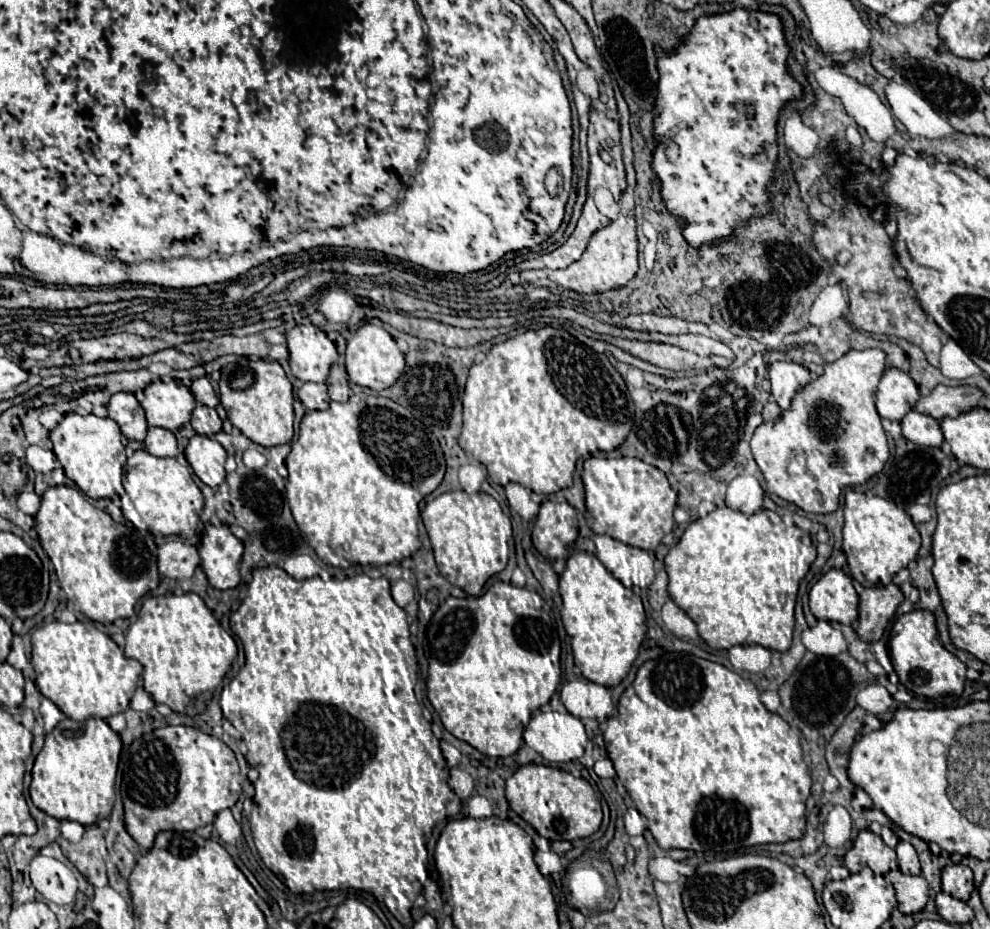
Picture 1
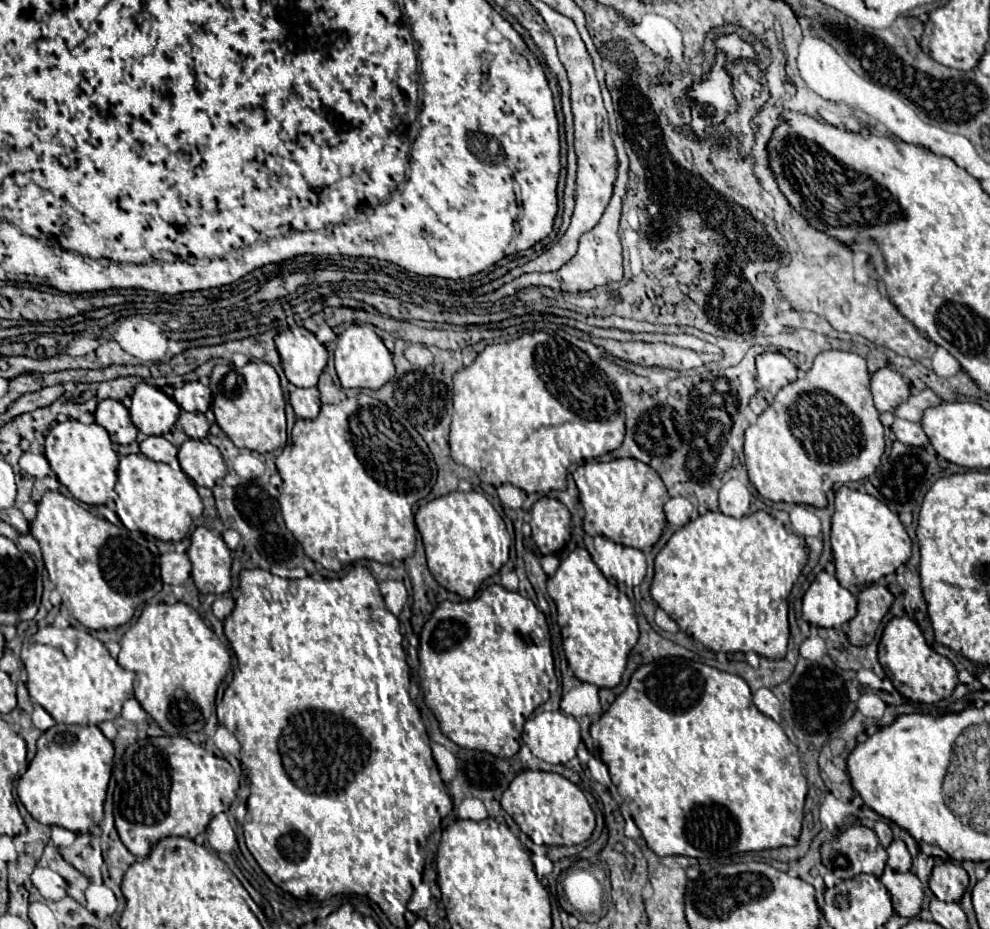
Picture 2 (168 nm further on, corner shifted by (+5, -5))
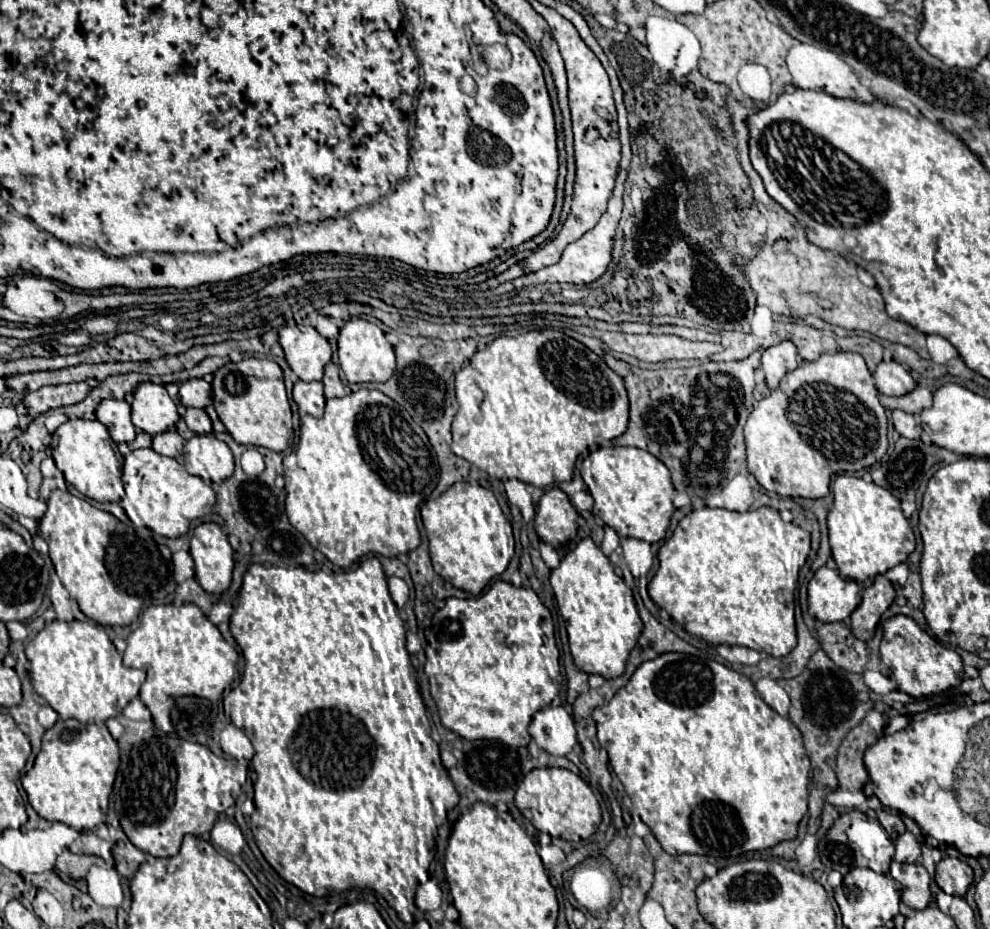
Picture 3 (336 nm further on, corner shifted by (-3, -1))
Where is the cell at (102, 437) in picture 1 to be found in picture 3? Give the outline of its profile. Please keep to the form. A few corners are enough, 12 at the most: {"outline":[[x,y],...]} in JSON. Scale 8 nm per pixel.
{"outline":[[68,419],[52,459],[82,495],[120,501],[122,455],[100,421]]}

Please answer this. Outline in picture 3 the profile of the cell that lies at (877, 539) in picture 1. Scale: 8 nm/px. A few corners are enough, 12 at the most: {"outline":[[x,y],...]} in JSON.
{"outline":[[838,475],[832,557],[868,587],[916,547],[900,501]]}

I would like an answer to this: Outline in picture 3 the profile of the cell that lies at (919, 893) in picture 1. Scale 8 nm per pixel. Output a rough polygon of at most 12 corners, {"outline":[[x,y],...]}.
{"outline":[[918,863],[890,865],[902,903],[926,909],[930,875]]}

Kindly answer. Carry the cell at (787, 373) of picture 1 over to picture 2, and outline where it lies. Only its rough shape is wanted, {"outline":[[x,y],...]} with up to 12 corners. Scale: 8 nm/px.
{"outline":[[778,351],[756,357],[764,399],[796,379],[796,365]]}

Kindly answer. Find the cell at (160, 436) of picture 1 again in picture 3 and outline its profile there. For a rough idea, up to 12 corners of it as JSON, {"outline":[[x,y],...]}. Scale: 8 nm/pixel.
{"outline":[[174,429],[152,437],[152,449],[180,457],[184,439]]}

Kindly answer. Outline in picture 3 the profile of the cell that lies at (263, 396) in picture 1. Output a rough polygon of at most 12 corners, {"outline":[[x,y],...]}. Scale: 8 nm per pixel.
{"outline":[[278,363],[214,373],[218,417],[236,443],[288,449],[292,411]]}

